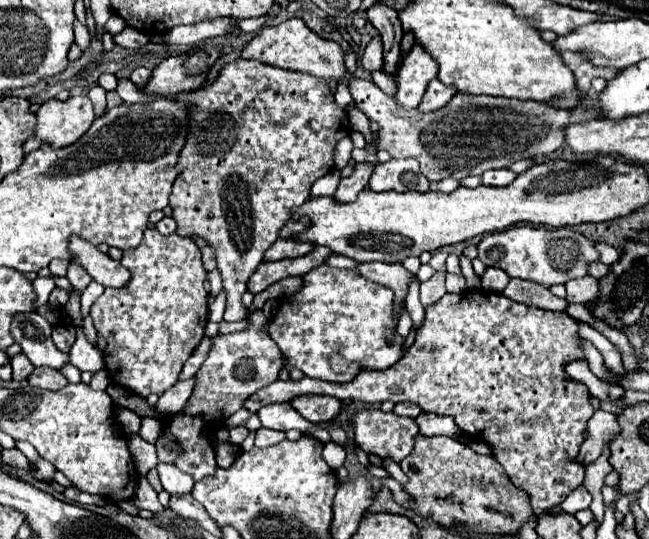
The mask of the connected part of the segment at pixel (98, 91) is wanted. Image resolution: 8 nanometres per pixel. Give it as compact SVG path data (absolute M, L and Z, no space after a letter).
M99 85L89 89L89 93L87 93L87 97L91 99L91 103L95 107L95 115L97 117L101 117L107 111L106 94L107 92Z

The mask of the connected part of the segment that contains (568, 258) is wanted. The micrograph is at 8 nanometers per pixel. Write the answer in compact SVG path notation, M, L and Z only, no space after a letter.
M515 225L511 229L485 235L477 245L477 257L487 267L499 267L507 271L509 277L537 281L547 287L553 283L565 283L571 277L587 275L587 265L599 259L593 241L569 227L547 229L529 225Z

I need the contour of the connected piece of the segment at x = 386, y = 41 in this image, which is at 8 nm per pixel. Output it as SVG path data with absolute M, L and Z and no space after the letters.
M375 3L367 11L367 19L373 23L375 29L379 29L383 39L383 53L387 61L387 73L397 73L399 65L399 43L403 33L399 33L399 17L397 11L385 3Z

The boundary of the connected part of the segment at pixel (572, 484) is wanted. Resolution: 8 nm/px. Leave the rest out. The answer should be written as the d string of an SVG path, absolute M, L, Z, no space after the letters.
M467 289L463 293L447 293L425 309L425 323L417 331L413 347L391 369L365 369L353 381L339 385L311 377L303 377L299 381L277 379L259 389L255 397L247 399L245 407L255 413L263 405L291 401L299 395L331 395L363 403L411 401L419 405L421 411L453 417L465 435L493 445L493 457L503 465L513 485L529 493L531 507L551 509L561 505L565 497L583 483L585 471L581 465L575 465L571 457L579 451L579 445L583 443L581 433L587 429L587 421L595 413L589 403L587 387L567 379L565 363L573 359L583 359L583 351L579 347L577 325L567 313L535 309L497 293Z

